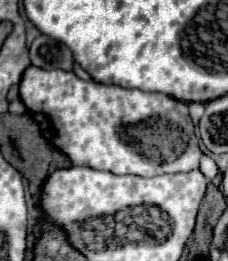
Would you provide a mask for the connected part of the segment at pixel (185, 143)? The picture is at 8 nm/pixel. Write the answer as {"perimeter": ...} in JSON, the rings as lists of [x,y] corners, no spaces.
{"perimeter":[[[30,65],[20,81],[20,99],[30,109],[34,121],[40,125],[42,135],[58,149],[62,149],[74,165],[86,165],[114,175],[140,175],[140,177],[194,171],[200,165],[202,151],[194,135],[194,125],[188,115],[188,105],[164,93],[146,93],[140,89],[124,89],[116,85],[82,81],[74,73],[62,69],[46,71]]]}

